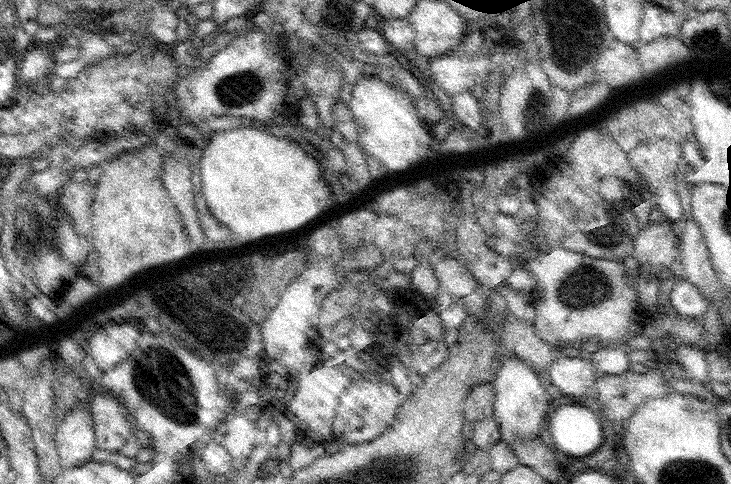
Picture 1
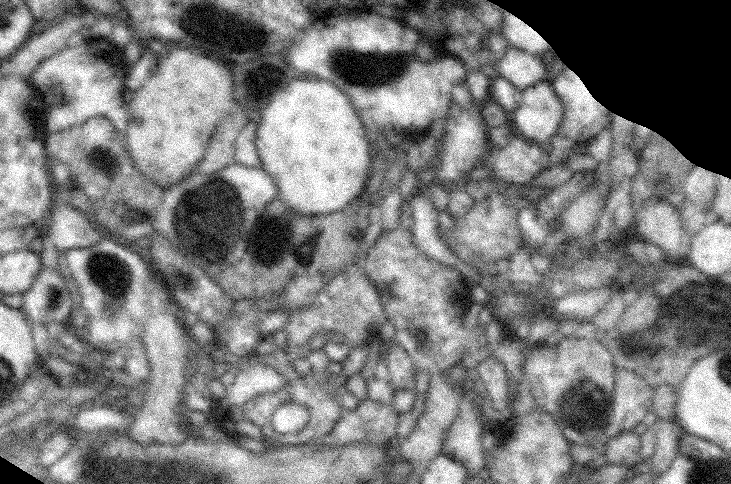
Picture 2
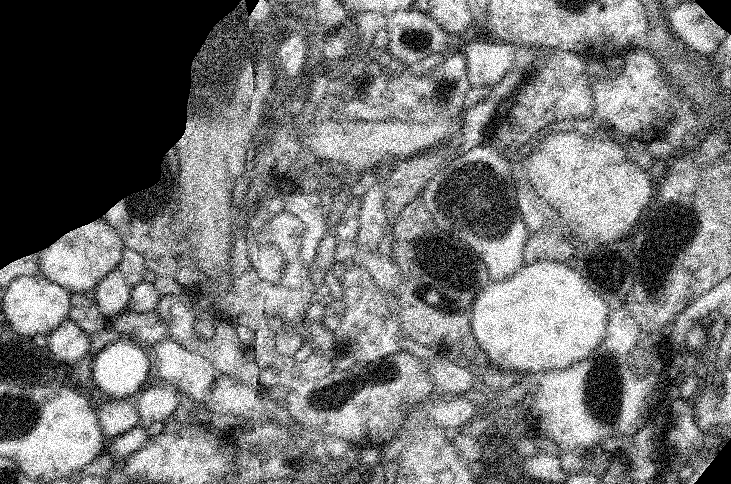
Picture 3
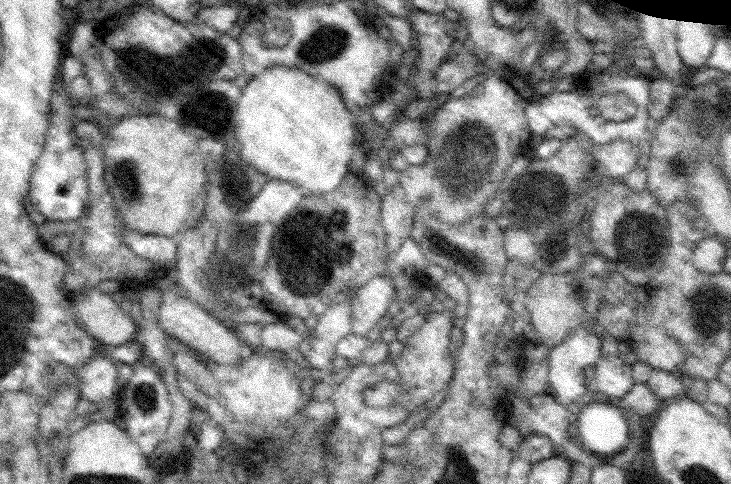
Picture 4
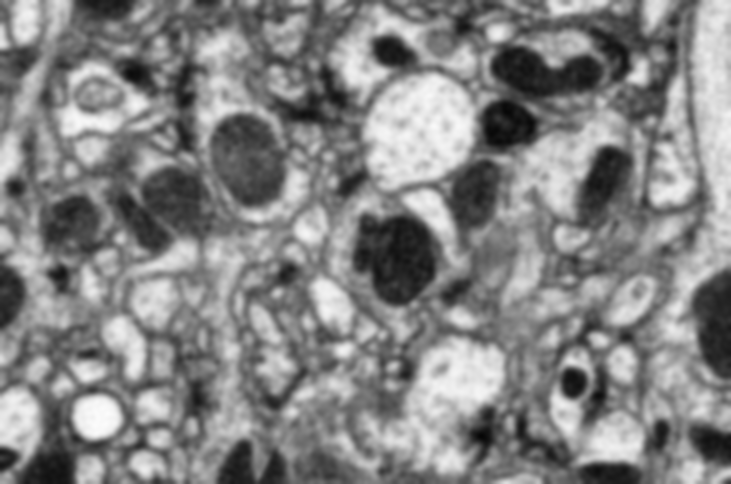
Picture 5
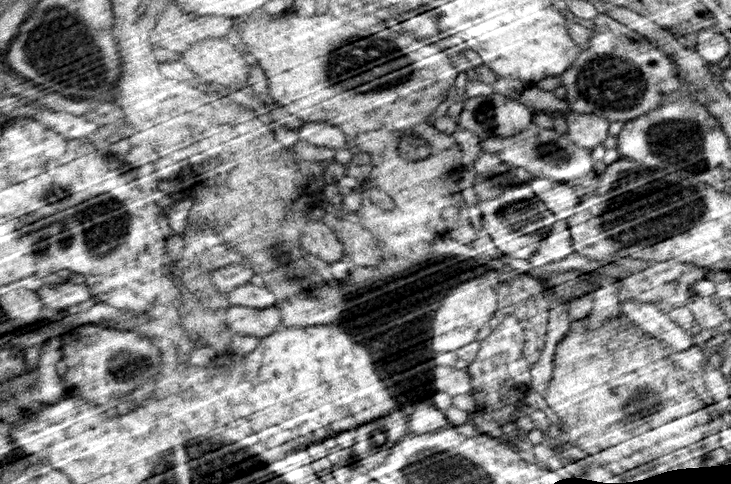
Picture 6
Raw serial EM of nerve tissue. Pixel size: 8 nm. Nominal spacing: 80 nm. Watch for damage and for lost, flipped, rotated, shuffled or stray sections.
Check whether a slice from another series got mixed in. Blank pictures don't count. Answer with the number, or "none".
6

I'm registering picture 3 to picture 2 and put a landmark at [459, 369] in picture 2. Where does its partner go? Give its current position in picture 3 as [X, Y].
[296, 431]

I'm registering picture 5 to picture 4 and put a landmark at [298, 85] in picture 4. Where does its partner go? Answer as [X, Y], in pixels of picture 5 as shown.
[418, 93]

